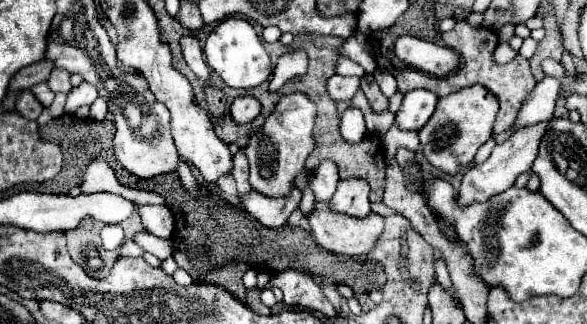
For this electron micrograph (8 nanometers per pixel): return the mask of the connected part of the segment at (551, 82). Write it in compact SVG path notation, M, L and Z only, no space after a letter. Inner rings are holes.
M544 76L536 88L530 92L530 96L524 100L520 114L518 114L518 124L514 124L512 130L506 130L502 134L496 134L496 142L504 142L510 138L510 132L516 132L518 128L526 126L526 124L536 124L542 122L546 118L550 118L554 114L554 106L560 94L560 82L554 76Z

